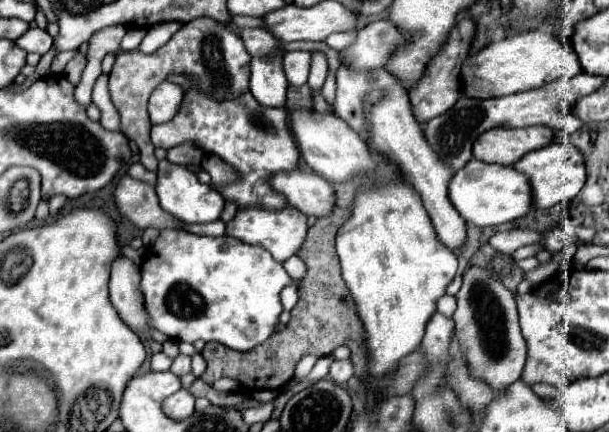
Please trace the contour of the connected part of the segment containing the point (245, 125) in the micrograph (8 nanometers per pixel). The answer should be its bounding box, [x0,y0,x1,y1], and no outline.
[151,80,299,210]

